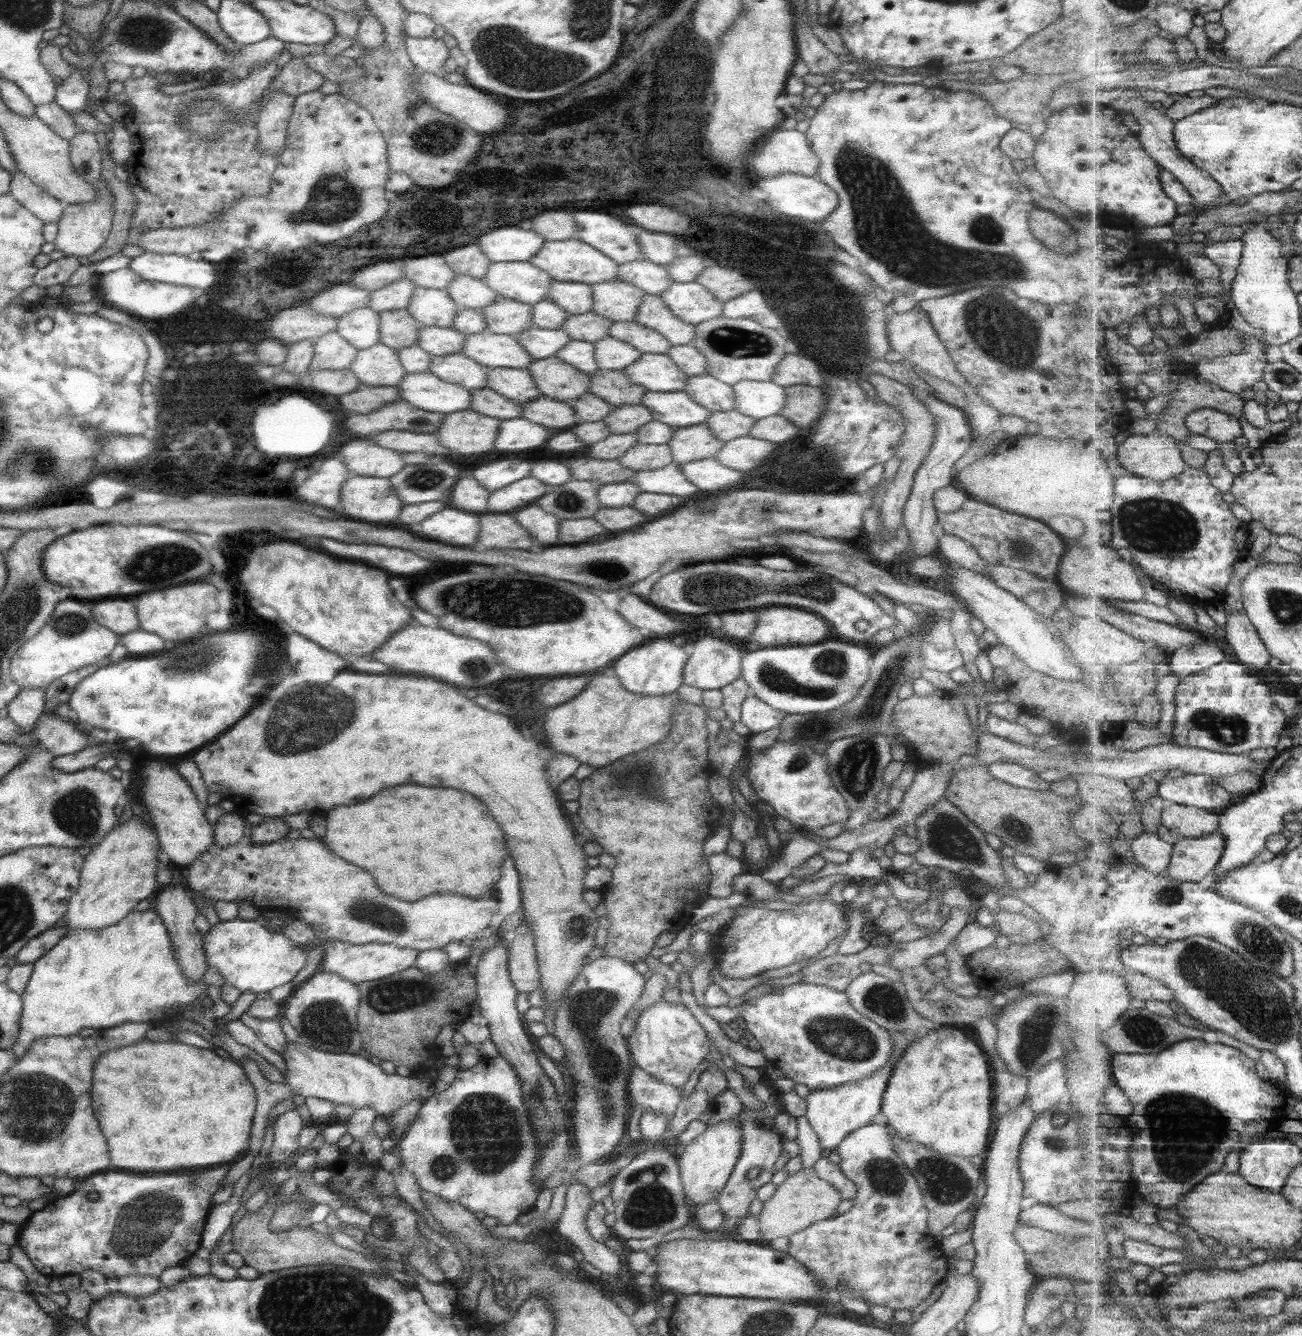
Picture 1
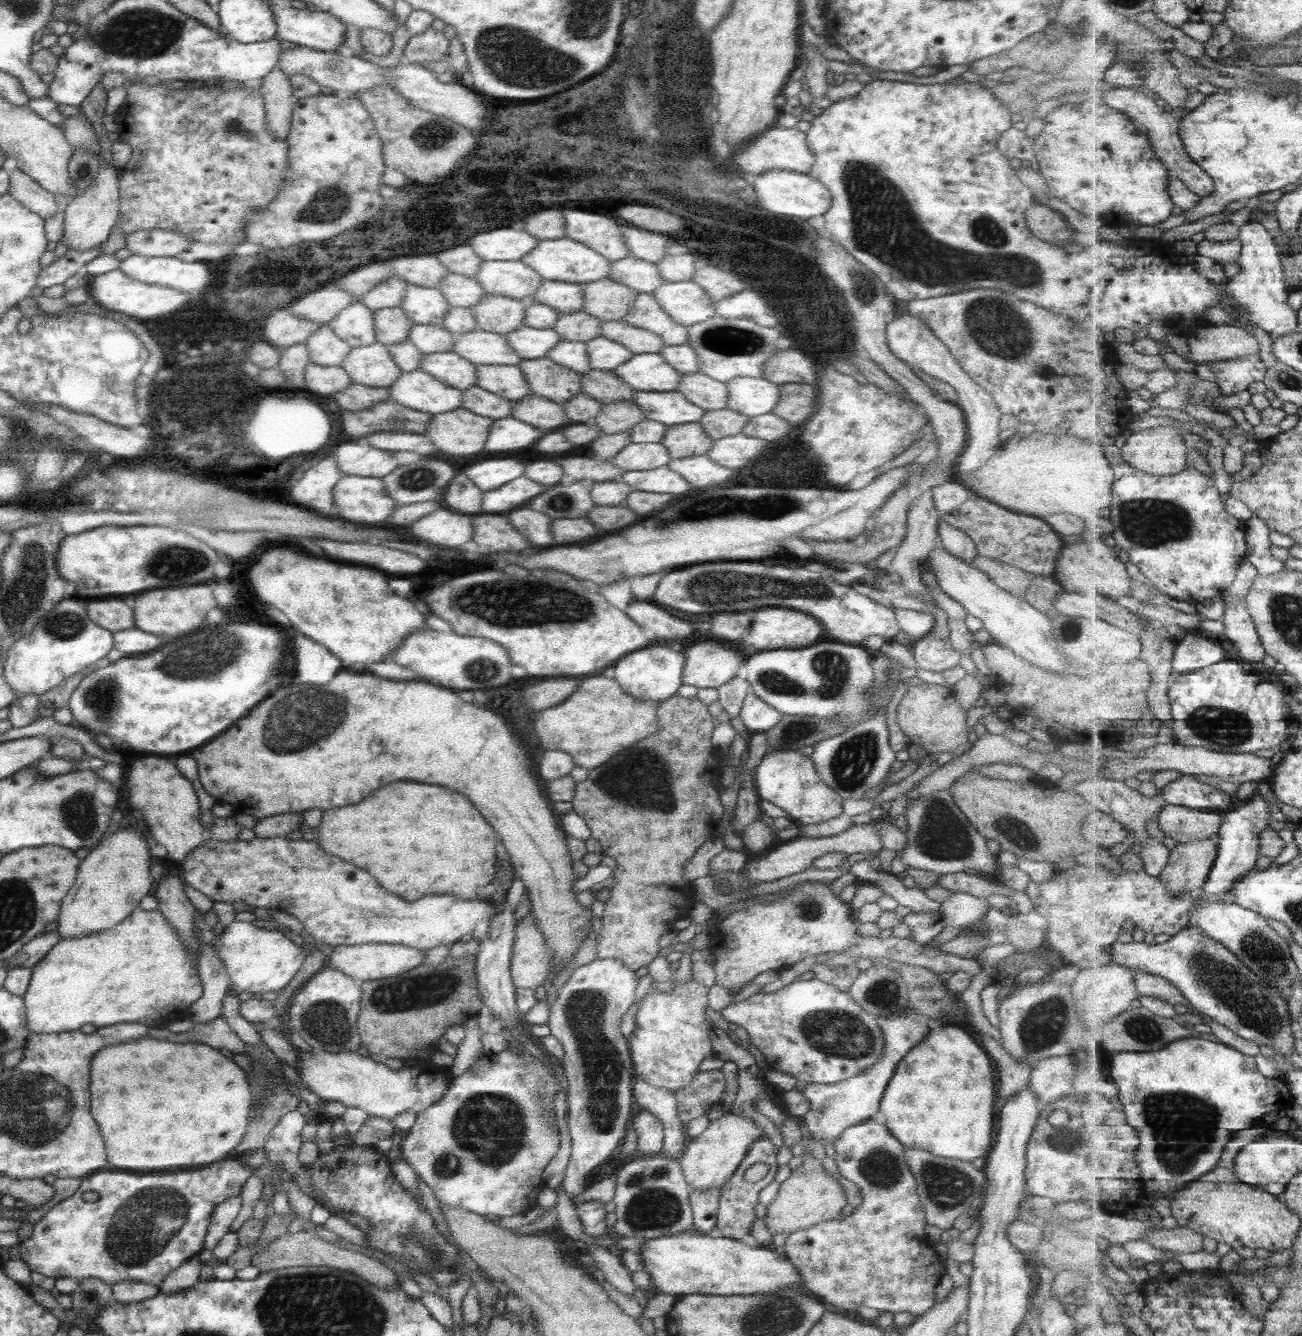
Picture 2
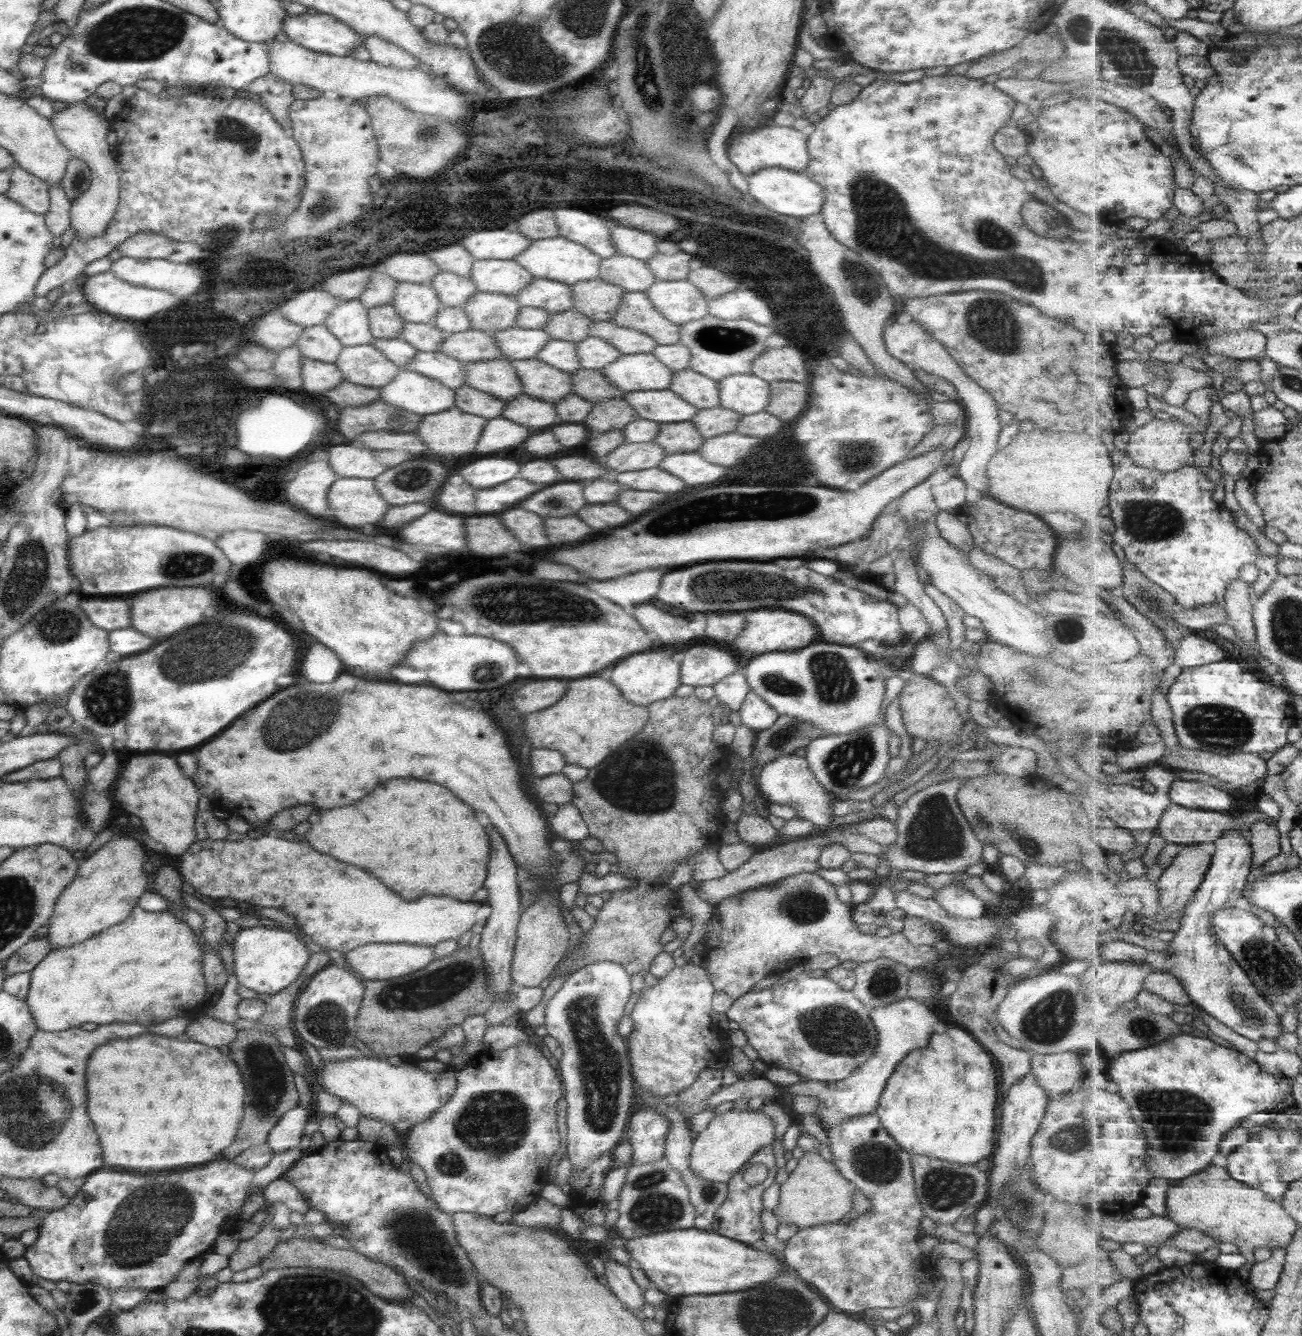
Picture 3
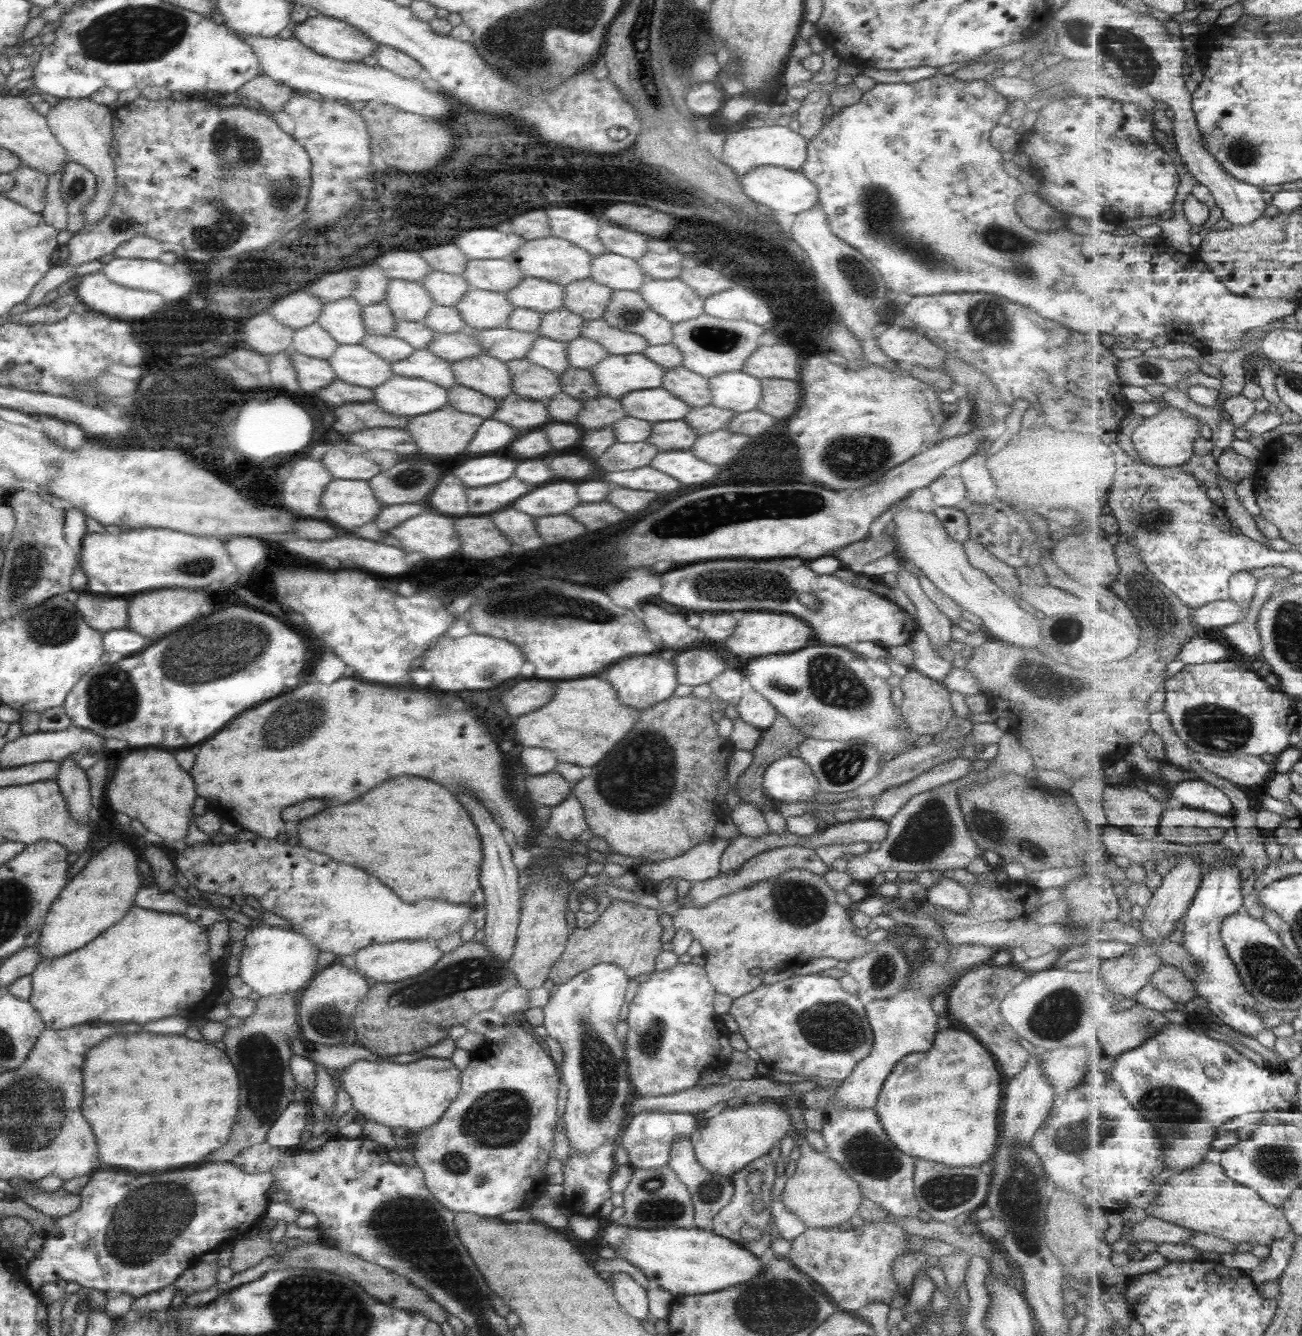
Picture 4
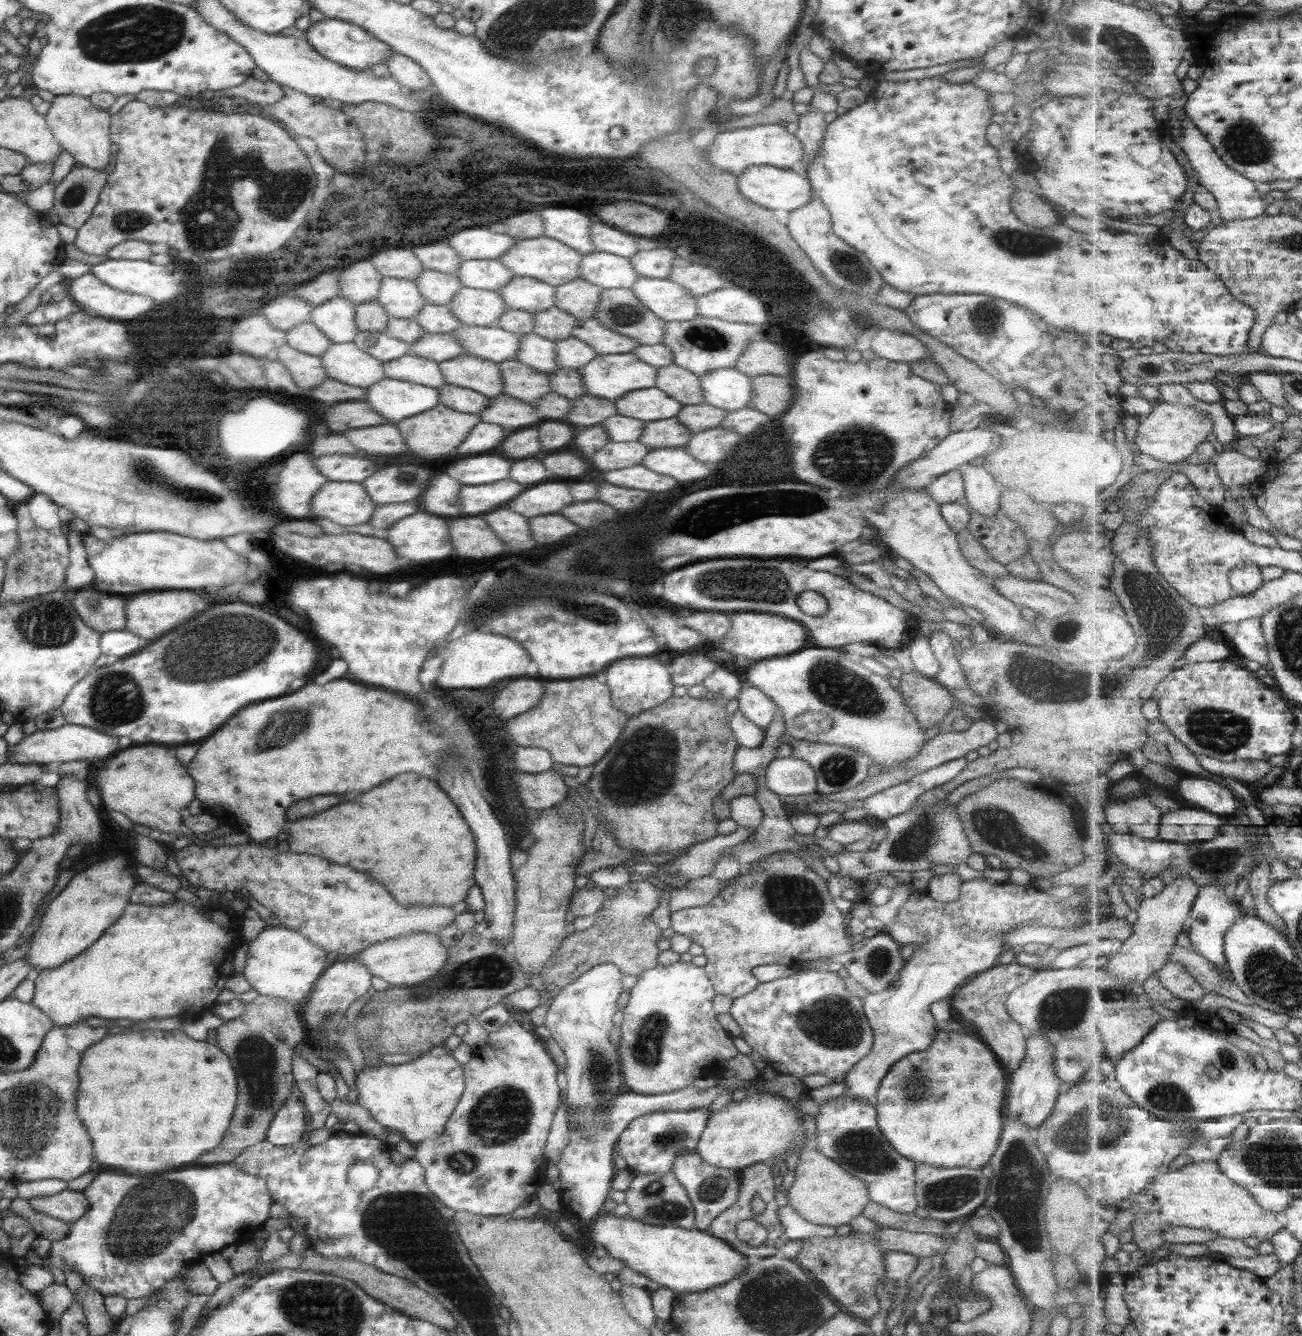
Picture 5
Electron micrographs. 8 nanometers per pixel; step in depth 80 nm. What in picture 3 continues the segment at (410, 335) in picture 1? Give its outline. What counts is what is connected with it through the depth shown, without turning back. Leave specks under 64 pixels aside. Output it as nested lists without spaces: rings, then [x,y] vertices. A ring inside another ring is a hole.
[[[390,304],[367,309],[367,325],[373,340],[389,340],[397,338],[403,321]]]

